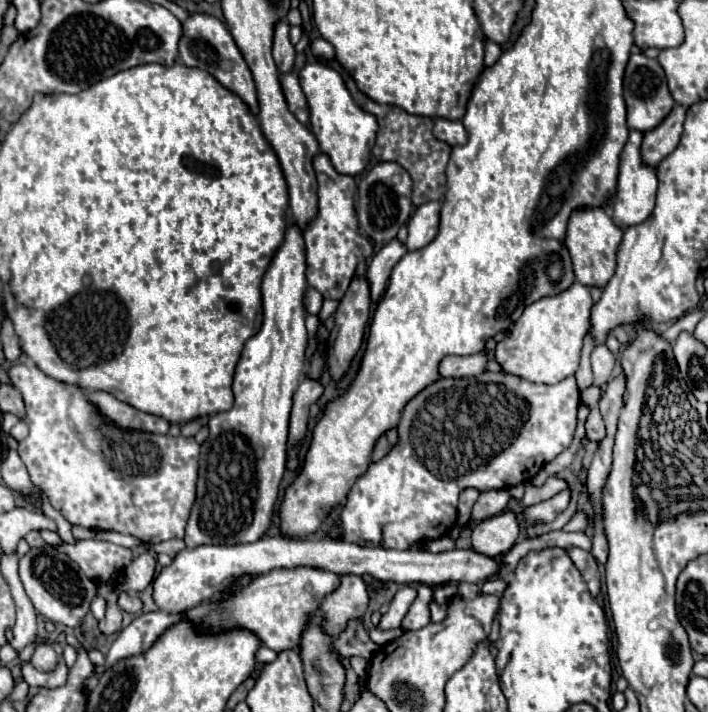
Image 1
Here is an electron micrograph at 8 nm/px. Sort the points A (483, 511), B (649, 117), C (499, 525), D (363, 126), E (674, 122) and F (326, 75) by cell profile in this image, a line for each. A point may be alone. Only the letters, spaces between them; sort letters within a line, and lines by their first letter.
A
B
C
D F
E

